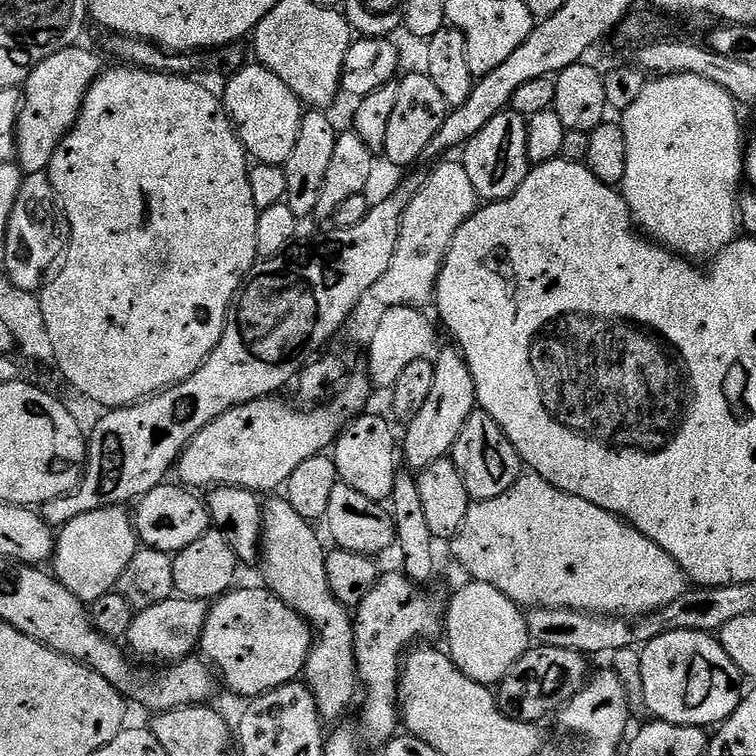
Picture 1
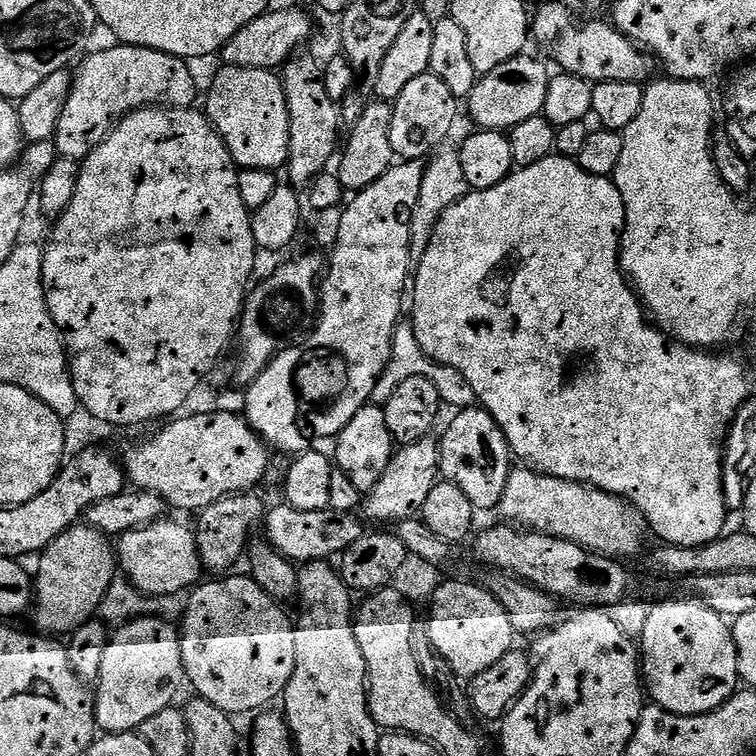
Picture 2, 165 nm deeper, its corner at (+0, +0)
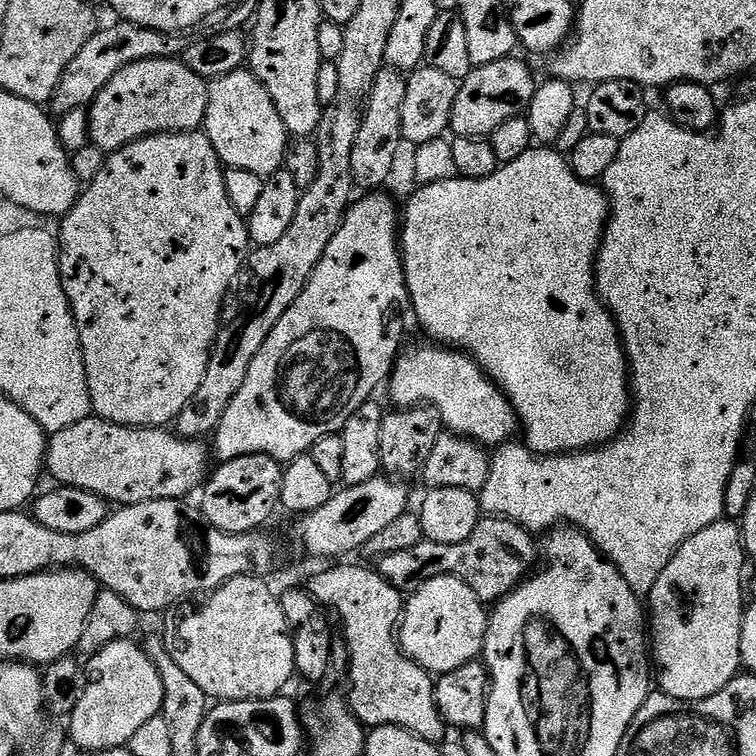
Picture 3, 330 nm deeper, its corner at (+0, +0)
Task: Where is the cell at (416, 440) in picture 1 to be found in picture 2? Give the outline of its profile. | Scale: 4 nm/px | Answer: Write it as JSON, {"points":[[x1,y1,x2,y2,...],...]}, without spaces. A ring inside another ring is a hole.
{"points":[[425,438,397,447,393,451,390,466,386,466,386,474,378,478,378,486,374,486,363,501,363,515,369,521,392,520,391,522,415,517,423,509,430,490,438,482,439,462,440,450,435,439]]}

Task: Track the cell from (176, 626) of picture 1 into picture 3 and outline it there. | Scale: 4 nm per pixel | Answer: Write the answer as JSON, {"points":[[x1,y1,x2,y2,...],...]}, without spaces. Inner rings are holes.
{"points":[[131,639,114,642,87,661,82,698,78,698,78,706,74,706,67,724,73,742,88,752,123,749,144,723,161,715,164,707,162,678,143,647,132,643,136,642]]}

